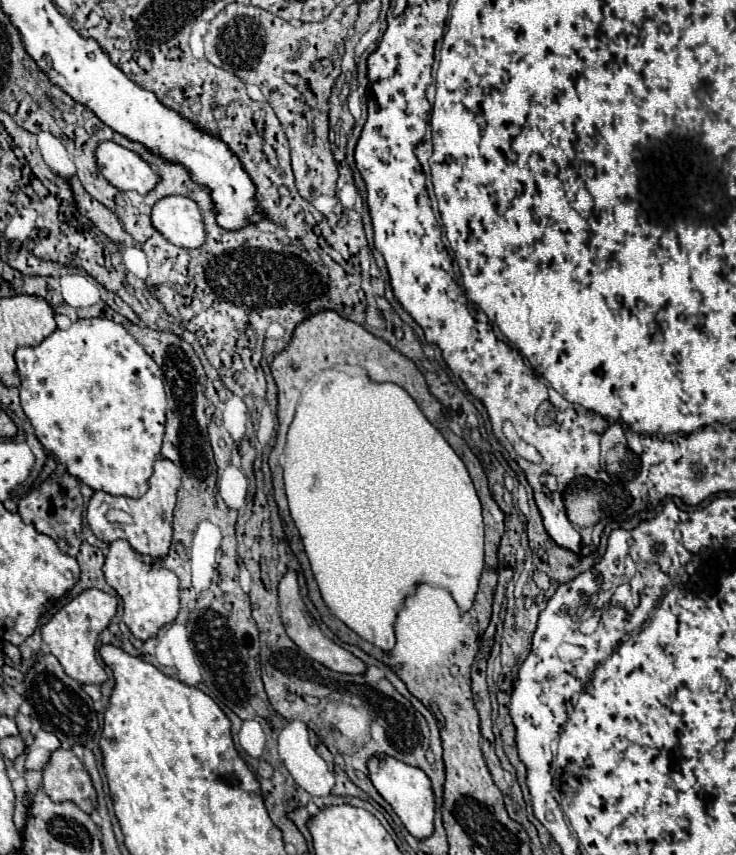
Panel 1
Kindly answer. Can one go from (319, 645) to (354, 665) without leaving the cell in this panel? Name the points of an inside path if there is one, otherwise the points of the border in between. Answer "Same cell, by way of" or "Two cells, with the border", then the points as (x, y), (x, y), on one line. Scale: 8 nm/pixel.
Same cell, by way of (338, 655)

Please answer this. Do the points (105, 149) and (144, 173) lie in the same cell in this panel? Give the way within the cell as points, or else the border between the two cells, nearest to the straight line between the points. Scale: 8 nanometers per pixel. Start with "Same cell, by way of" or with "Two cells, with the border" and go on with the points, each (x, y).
Same cell, by way of (139, 168)

